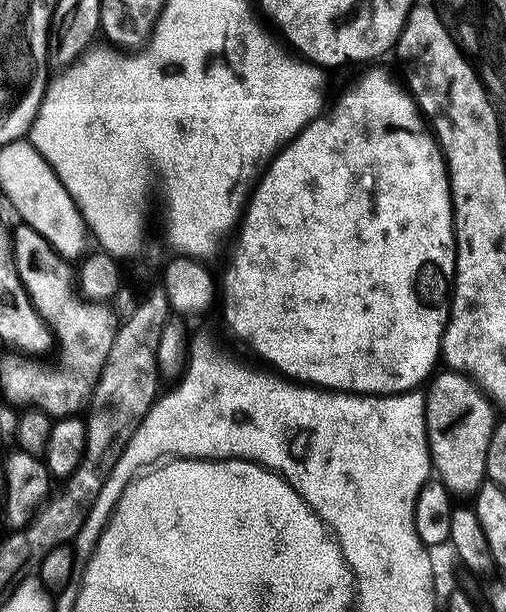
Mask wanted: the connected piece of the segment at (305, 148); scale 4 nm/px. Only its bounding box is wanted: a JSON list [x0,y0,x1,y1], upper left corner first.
[222,66,456,396]

